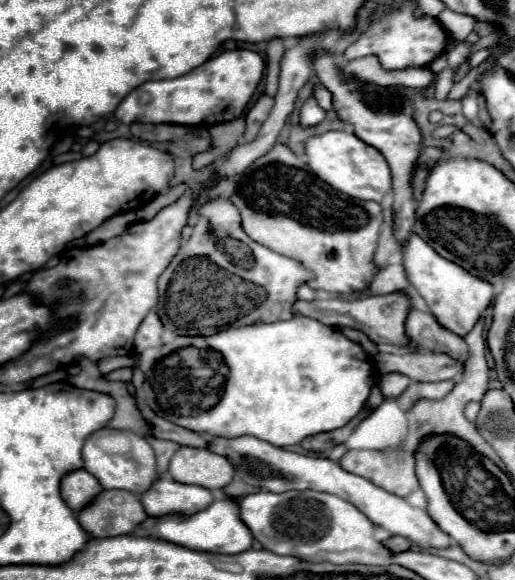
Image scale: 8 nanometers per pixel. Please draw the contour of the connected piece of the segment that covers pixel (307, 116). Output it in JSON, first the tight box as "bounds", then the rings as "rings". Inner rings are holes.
{"bounds":[300,97,324,127],"rings":[[[310,97],[308,101],[306,101],[306,105],[302,107],[302,111],[300,111],[300,125],[302,127],[314,127],[314,125],[318,125],[320,121],[324,119],[324,111],[316,105],[316,101]]]}

